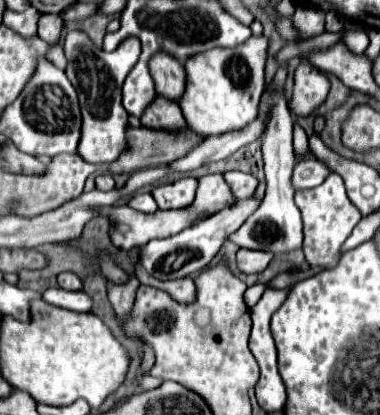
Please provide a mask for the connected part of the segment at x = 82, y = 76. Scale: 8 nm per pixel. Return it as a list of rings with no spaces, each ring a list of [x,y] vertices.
[[[71,31],[65,37],[65,57],[69,59],[67,77],[79,93],[81,113],[83,113],[83,129],[77,153],[87,163],[113,163],[129,149],[127,129],[129,115],[121,105],[121,85],[127,73],[135,67],[141,53],[139,43],[127,43],[117,47],[113,53],[105,53],[95,49],[91,39],[81,31]]]

